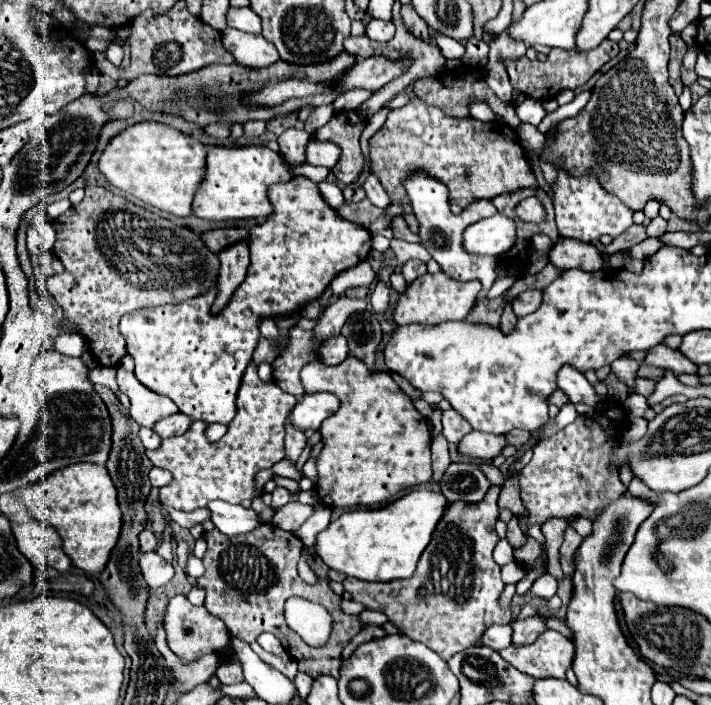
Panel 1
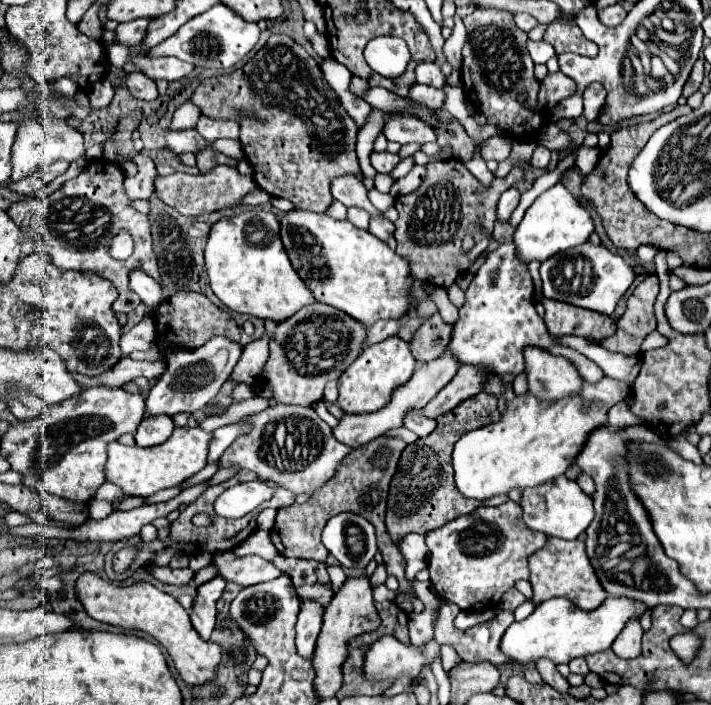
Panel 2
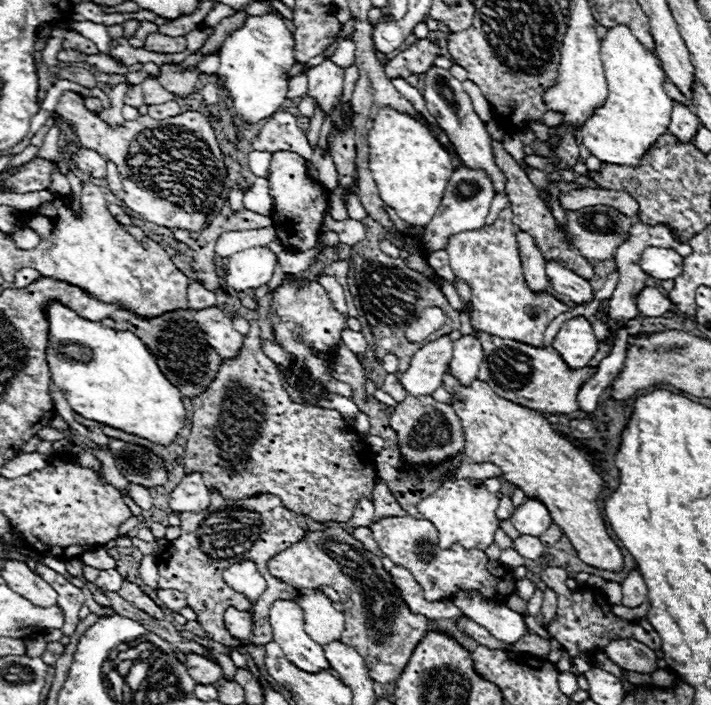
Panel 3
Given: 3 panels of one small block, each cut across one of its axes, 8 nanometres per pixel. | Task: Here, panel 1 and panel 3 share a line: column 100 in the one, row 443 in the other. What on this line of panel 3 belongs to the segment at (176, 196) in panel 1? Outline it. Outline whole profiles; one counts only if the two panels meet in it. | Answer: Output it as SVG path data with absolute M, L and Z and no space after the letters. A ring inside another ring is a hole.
M50 304L48 320L52 320L52 344L48 346L50 376L68 394L70 408L88 420L170 446L186 424L186 408L180 390L160 372L142 340L132 332L118 332L104 328L100 322L84 320L62 304ZM68 346L80 348L82 354L68 356Z

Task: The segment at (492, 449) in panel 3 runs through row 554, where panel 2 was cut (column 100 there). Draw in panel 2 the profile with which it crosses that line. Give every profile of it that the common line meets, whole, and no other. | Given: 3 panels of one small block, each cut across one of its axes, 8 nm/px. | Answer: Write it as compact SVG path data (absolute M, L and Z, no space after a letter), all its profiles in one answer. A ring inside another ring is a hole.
M82 574L76 584L76 592L80 602L86 608L86 614L92 616L98 622L112 624L124 630L140 630L156 638L172 656L176 670L184 678L186 684L200 686L206 682L212 682L216 678L216 668L222 660L222 648L220 644L210 640L202 640L200 634L190 624L188 612L178 604L178 600L162 590L158 590L152 584L140 582L134 586L116 586L112 582L102 580L96 574Z

